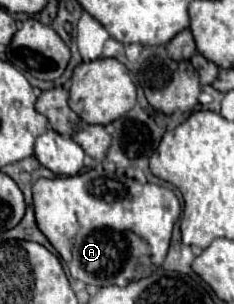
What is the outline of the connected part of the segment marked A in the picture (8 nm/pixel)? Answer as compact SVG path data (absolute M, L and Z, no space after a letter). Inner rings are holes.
M104 170L52 180L40 178L32 192L40 232L60 258L74 266L68 268L72 278L92 286L126 286L150 276L164 262L174 222L180 216L178 198L170 188L140 184L126 176L106 176Z

